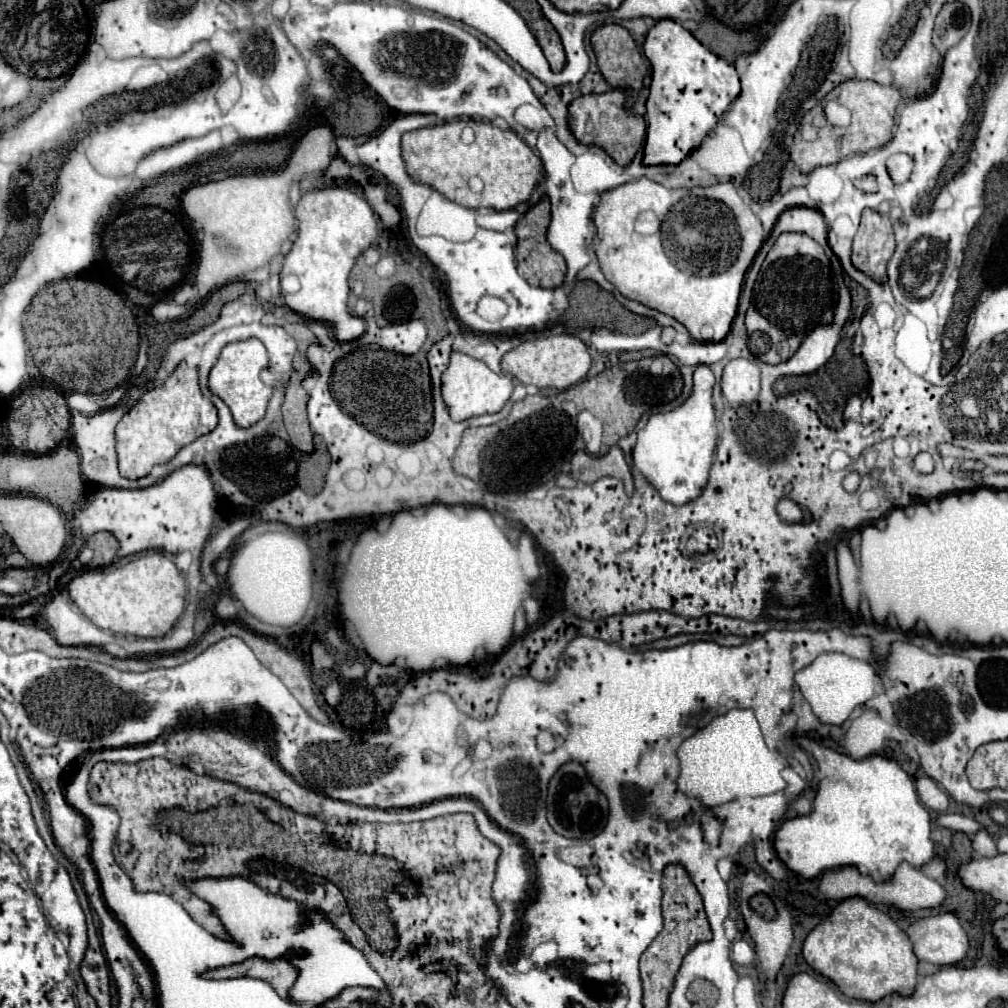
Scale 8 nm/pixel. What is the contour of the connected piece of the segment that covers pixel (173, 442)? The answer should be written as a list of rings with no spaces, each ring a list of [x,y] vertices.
[[[179,363],[161,387],[145,393],[139,403],[119,421],[115,431],[119,473],[125,479],[141,479],[149,475],[153,465],[171,461],[181,447],[193,443],[201,435],[211,433],[215,425],[217,409],[203,397],[197,383],[197,369],[189,369],[185,363]]]

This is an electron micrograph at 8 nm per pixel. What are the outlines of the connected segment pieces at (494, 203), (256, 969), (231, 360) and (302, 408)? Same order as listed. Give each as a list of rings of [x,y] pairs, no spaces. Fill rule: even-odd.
[[[473,119],[409,131],[403,135],[403,159],[407,159],[407,169],[415,179],[437,189],[447,199],[471,209],[513,209],[515,205],[529,201],[535,185],[543,179],[541,159],[515,135],[515,131],[503,131],[491,123]],[[465,125],[475,129],[475,141],[471,145],[461,141],[461,129]],[[475,179],[483,183],[479,191],[473,189]]]
[[[289,951],[285,957],[277,957],[273,961],[263,957],[249,957],[241,963],[233,963],[229,967],[217,967],[203,973],[207,979],[227,979],[227,977],[257,977],[273,985],[273,989],[283,997],[289,999],[289,989],[297,981],[299,971],[291,963],[291,955],[305,955],[303,951]]]
[[[247,339],[247,341],[227,345],[221,351],[219,361],[211,369],[209,389],[213,395],[221,397],[227,403],[235,425],[241,429],[247,429],[265,417],[269,397],[273,393],[273,389],[259,379],[259,373],[265,367],[269,367],[269,359],[267,359],[267,351],[265,351],[263,343],[259,339]]]
[[[299,365],[293,369],[291,379],[285,385],[285,401],[281,407],[291,445],[303,453],[313,451],[313,433],[307,421],[307,391],[303,391],[301,387],[301,379],[307,375],[307,371],[307,365]]]

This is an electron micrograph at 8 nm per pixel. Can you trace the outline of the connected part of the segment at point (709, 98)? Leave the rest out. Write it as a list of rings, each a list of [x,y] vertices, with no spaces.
[[[661,19],[649,29],[643,51],[651,63],[651,85],[645,101],[647,141],[643,165],[677,165],[699,149],[701,141],[739,97],[739,77],[731,63],[711,53],[671,19]]]

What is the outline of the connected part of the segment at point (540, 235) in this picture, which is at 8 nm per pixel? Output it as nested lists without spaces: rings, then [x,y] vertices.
[[[537,203],[535,207],[531,207],[515,225],[515,233],[517,233],[517,269],[519,273],[527,279],[527,283],[535,285],[535,287],[545,287],[545,289],[555,289],[561,287],[565,281],[565,259],[549,245],[545,233],[551,221],[551,207],[549,203]]]

